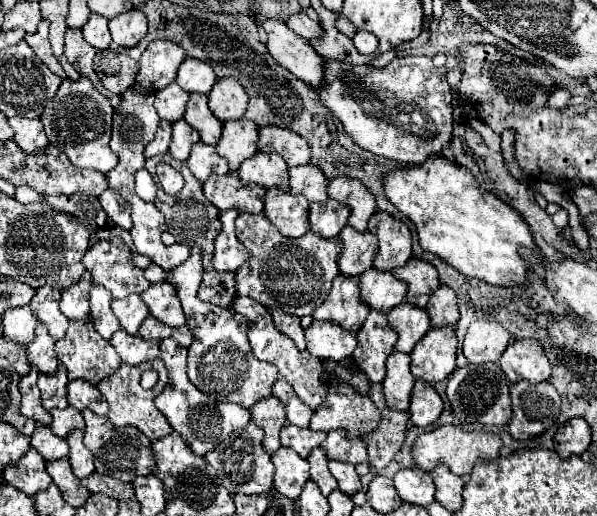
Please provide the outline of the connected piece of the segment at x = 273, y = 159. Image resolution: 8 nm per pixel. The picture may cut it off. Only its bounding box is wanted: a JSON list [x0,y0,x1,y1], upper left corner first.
[238,153,288,191]

